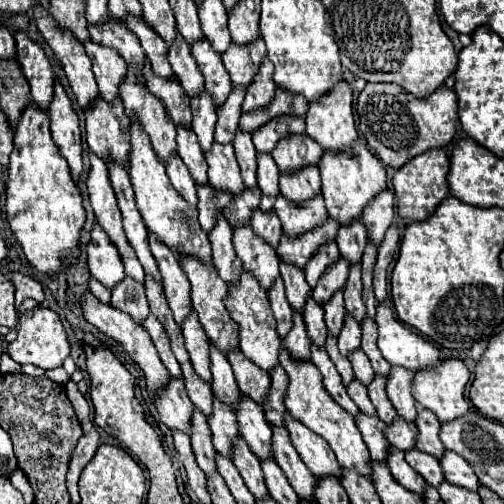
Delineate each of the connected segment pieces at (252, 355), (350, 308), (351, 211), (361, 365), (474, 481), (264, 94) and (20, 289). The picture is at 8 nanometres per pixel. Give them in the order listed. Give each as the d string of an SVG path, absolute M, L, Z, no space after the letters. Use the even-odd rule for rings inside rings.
M243 271L241 281L237 285L229 287L227 309L231 311L231 317L241 325L241 333L239 333L241 343L239 343L239 347L245 353L245 357L255 361L255 365L259 365L259 369L263 369L265 373L271 373L271 369L275 365L279 365L281 337L277 335L275 319L271 317L271 307L269 307L269 301L267 301L267 293L259 287L257 279L251 273Z
M353 265L343 293L345 293L345 309L357 323L363 323L363 317L367 315L365 303L361 299L361 289L363 289L361 287L361 265Z
M359 139L353 145L353 149L349 149L347 153L339 153L339 155L323 153L321 163L319 163L319 171L321 171L321 193L325 199L327 213L339 225L349 225L355 219L359 219L363 215L365 205L369 205L387 187L385 167L367 149L363 139Z
M359 349L359 351L355 351L355 353L349 355L349 361L351 361L351 365L353 365L355 377L357 377L363 385L369 385L369 383L373 381L375 373L373 373L373 369L371 369L371 363L369 363L367 355Z
M445 451L443 459L439 463L441 463L441 469L445 473L445 479L451 485L459 485L465 489L475 489L475 491L481 487L471 465L461 455L457 455L453 451Z
M263 61L255 85L251 85L251 89L247 89L245 101L243 101L243 113L249 111L259 111L263 107L267 107L273 101L275 95L275 81L273 81L273 69L271 69L271 61Z
M9 273L9 277L11 277L11 283L15 285L15 307L17 311L17 316L19 316L19 307L27 297L31 297L31 299L35 299L35 301L43 301L43 289L41 289L41 285L35 281L35 279L31 279L31 277L27 277L27 275L21 275L21 273Z

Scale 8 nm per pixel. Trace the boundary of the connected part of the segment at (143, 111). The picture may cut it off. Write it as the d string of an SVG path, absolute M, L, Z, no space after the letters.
M129 69L125 81L119 87L125 113L131 121L137 121L139 127L149 135L155 155L165 163L167 157L177 155L175 149L175 125L165 113L165 107L155 99L147 87L135 83L135 71Z

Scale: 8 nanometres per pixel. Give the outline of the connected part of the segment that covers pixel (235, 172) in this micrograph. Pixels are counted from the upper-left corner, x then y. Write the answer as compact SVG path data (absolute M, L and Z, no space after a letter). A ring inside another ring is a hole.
M213 143L213 149L205 155L209 163L209 185L217 193L243 193L243 181L239 175L239 163L235 159L233 145Z

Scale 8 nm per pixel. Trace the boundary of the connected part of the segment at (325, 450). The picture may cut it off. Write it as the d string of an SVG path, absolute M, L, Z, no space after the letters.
M285 417L285 427L289 431L291 443L295 445L297 453L301 455L303 463L307 465L307 469L311 469L311 473L315 473L315 477L337 477L341 479L341 467L337 463L335 453L331 453L331 447L327 445L325 439L321 439L317 433L309 431L305 425L301 425L297 419L293 417Z

